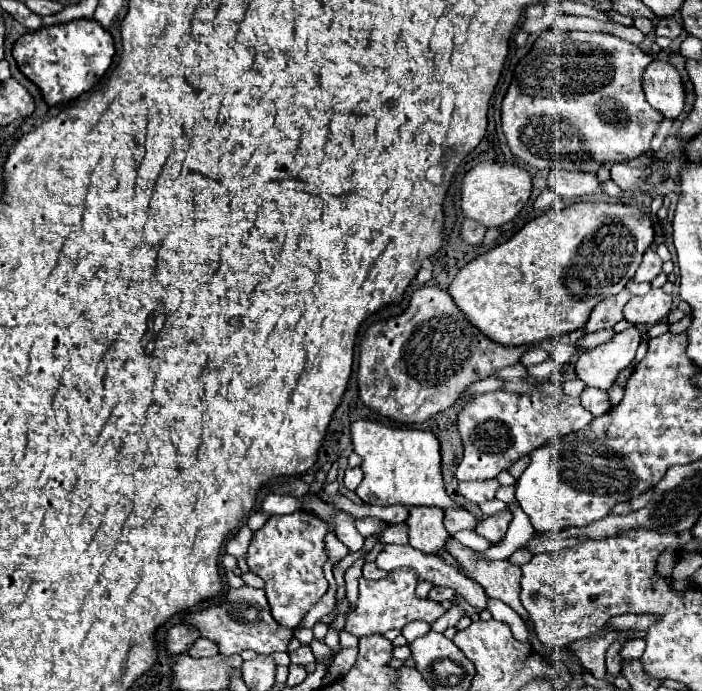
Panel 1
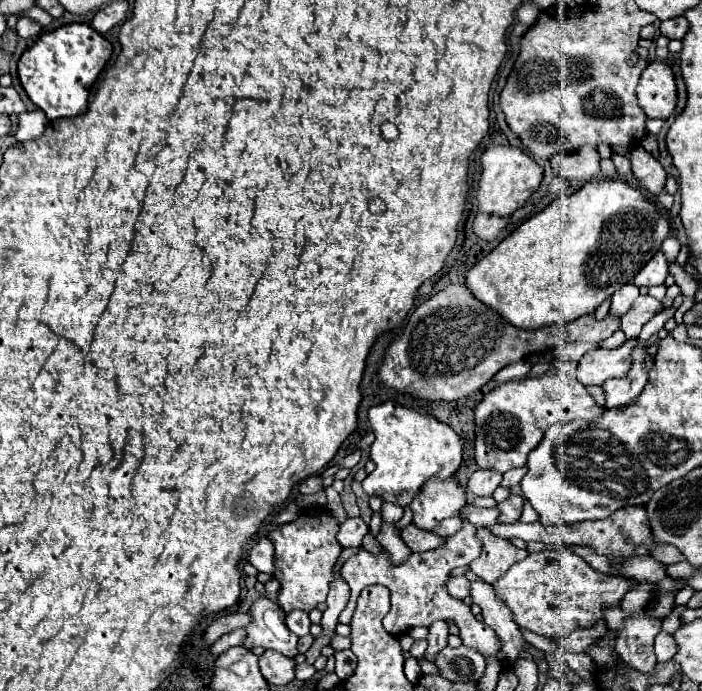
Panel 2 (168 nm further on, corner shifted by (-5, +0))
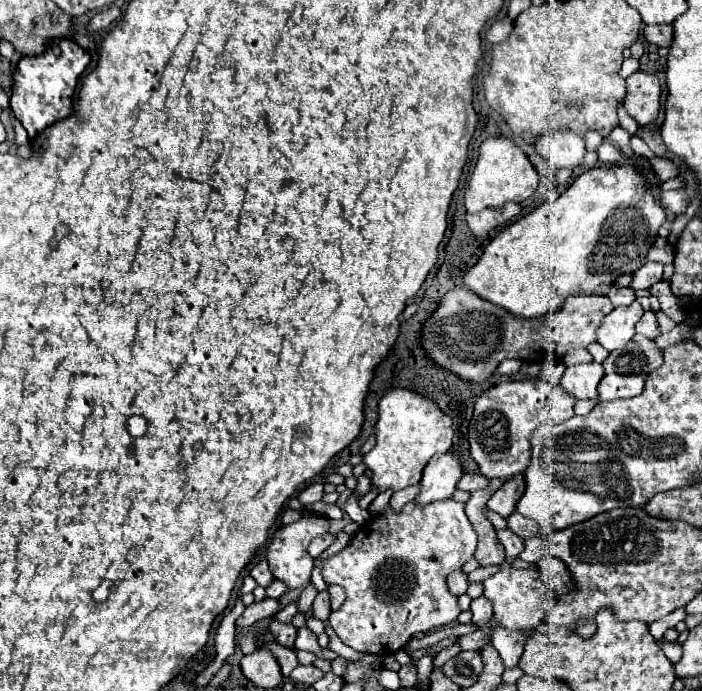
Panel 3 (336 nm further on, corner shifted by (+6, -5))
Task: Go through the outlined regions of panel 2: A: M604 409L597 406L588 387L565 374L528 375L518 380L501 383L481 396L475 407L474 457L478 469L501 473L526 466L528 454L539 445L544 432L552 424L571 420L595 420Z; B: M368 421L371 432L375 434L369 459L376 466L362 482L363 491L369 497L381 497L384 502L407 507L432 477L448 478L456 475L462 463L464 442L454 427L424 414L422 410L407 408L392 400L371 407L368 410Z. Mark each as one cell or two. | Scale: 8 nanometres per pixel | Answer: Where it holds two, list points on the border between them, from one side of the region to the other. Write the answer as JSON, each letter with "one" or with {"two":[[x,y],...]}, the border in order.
{"A":"one","B":"one"}

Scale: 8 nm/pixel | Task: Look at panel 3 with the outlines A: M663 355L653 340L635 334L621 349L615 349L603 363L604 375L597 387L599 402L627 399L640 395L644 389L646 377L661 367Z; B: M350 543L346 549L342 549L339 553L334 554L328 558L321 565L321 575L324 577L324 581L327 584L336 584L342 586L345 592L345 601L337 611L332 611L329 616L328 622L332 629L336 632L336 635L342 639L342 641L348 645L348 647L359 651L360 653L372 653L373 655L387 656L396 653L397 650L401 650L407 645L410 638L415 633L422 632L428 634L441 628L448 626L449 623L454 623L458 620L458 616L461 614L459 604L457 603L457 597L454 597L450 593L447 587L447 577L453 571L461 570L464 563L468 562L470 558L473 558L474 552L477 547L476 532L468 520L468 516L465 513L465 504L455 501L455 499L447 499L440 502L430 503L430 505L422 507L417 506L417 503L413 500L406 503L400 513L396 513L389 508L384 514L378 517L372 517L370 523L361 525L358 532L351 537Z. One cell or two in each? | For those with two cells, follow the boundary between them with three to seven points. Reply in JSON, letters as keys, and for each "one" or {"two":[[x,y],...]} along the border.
{"A":"one","B":"one"}

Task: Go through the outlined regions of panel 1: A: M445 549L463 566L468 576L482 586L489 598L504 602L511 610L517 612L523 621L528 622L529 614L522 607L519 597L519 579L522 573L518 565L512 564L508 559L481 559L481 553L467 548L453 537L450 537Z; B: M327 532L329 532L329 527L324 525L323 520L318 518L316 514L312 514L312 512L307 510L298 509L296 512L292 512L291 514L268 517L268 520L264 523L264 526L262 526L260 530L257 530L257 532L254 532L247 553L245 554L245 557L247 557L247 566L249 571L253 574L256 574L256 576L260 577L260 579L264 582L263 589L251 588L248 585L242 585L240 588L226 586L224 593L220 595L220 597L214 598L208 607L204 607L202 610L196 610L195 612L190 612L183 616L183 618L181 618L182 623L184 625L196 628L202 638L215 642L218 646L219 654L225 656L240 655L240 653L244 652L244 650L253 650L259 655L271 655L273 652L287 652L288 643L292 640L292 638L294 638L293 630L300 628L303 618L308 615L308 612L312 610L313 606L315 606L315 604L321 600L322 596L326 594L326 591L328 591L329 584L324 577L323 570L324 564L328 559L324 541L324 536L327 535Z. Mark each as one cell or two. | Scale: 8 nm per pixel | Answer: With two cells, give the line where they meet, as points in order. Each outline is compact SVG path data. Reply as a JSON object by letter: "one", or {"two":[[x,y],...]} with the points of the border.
{"A":"one","B":{"two":[[263,589],[271,615],[282,626],[289,627],[292,631]]}}

